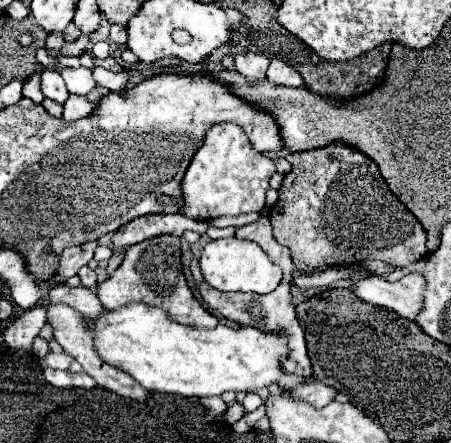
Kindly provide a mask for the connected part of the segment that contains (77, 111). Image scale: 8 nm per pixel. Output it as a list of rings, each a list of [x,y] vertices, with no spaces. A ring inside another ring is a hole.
[[[70,94],[68,100],[64,102],[64,114],[62,114],[62,118],[68,120],[68,122],[72,122],[72,120],[88,116],[92,110],[94,110],[94,102],[88,102],[86,96]]]

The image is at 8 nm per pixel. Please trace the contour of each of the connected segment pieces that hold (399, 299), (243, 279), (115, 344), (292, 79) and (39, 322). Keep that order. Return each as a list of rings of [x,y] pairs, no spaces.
[[[372,274],[368,278],[354,278],[352,290],[368,304],[384,306],[406,320],[414,320],[414,316],[418,316],[422,310],[422,292],[426,290],[426,278],[408,274],[402,280],[390,284]]]
[[[222,238],[212,240],[204,246],[202,258],[200,258],[200,270],[204,274],[204,280],[224,292],[256,292],[256,294],[268,294],[272,292],[282,278],[282,270],[270,262],[270,258],[262,252],[262,248],[250,240],[240,238]]]
[[[130,304],[114,312],[104,312],[100,320],[88,320],[88,324],[94,330],[94,344],[98,348],[98,354],[108,362],[130,376],[134,376],[136,382],[140,382],[150,392],[168,392],[168,394],[180,394],[180,396],[222,396],[224,392],[256,392],[262,388],[268,388],[270,384],[278,384],[282,390],[296,388],[298,384],[310,382],[302,380],[302,376],[290,376],[282,368],[284,356],[288,356],[288,336],[286,330],[280,332],[262,332],[254,326],[224,326],[218,324],[212,330],[200,330],[190,328],[182,324],[174,324],[168,320],[166,312],[160,308],[148,308],[146,304]]]
[[[272,60],[270,62],[268,80],[272,84],[278,84],[278,86],[294,86],[294,88],[304,84],[302,78],[300,78],[300,74],[292,66],[288,66],[286,62],[282,62],[282,60]]]
[[[38,306],[38,308],[32,308],[32,310],[20,314],[18,318],[14,318],[12,324],[4,332],[4,342],[10,348],[30,350],[32,348],[32,338],[38,336],[40,328],[46,322],[46,308],[48,306]]]

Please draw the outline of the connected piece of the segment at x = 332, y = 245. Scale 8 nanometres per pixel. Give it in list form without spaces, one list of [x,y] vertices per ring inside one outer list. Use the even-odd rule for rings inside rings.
[[[334,142],[326,148],[314,148],[314,152],[292,152],[286,156],[286,160],[294,166],[294,170],[284,176],[282,188],[278,190],[278,202],[270,210],[270,222],[276,240],[290,248],[296,272],[312,274],[326,270],[330,264],[366,264],[370,260],[382,260],[390,266],[402,268],[418,262],[426,254],[424,228],[414,218],[414,214],[390,192],[370,156],[358,152],[358,148],[350,148],[350,144],[344,146],[342,142]],[[328,156],[334,156],[336,162],[330,162]]]

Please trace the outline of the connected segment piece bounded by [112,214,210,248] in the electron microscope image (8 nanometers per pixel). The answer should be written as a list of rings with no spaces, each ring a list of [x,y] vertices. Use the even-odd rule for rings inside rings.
[[[148,214],[148,216],[140,216],[138,220],[128,222],[120,230],[116,230],[112,236],[112,244],[116,248],[124,248],[124,246],[132,246],[132,244],[144,242],[154,236],[162,236],[162,234],[182,236],[182,232],[186,232],[186,230],[206,234],[208,226],[210,226],[208,222],[192,220],[192,218],[186,218],[180,214]]]

